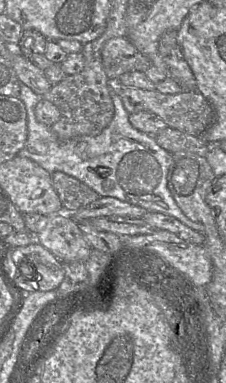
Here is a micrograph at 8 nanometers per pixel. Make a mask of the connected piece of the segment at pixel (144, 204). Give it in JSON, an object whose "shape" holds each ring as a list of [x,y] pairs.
{"shape":[[[20,83],[19,98],[27,111],[27,140],[18,156],[34,161],[49,174],[59,171],[78,179],[100,197],[114,197],[140,206],[148,212],[173,216],[189,228],[203,234],[202,224],[190,220],[182,212],[168,189],[167,174],[172,154],[161,148],[154,136],[143,133],[131,125],[129,113],[118,94],[111,91],[114,117],[99,135],[83,136],[69,141],[60,141],[51,127],[37,121],[35,107],[42,97]]]}

